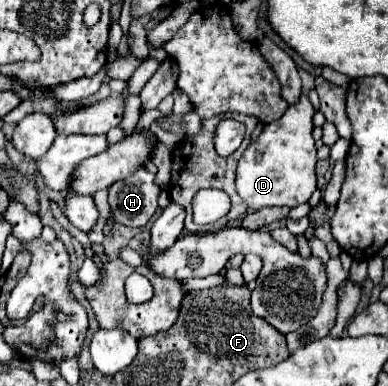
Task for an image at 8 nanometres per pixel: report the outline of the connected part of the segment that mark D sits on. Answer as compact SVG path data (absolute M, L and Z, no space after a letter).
M302 94L296 104L288 106L288 110L284 112L282 118L266 124L260 138L256 142L252 142L246 148L246 152L242 154L240 164L238 164L238 172L236 172L236 190L238 190L240 198L248 204L250 210L260 210L266 206L290 206L290 208L294 208L294 206L310 200L312 192L316 190L316 162L318 162L316 142L312 136L314 112L316 110L314 110L312 102L308 100L306 94Z

